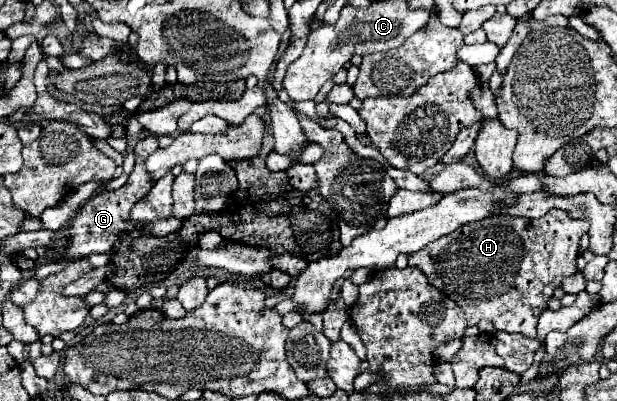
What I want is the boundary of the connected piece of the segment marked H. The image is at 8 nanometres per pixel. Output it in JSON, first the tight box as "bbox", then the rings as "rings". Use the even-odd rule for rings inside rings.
{"bbox":[409,210,589,338],"rings":[[[549,210],[543,218],[537,220],[499,214],[469,222],[455,232],[433,240],[425,248],[409,254],[409,266],[423,270],[435,288],[443,290],[451,300],[455,300],[463,308],[469,326],[477,324],[479,320],[489,320],[493,322],[495,330],[519,332],[527,338],[535,338],[539,314],[547,308],[547,300],[553,296],[553,290],[561,286],[565,276],[577,272],[579,240],[587,232],[589,220],[575,220],[565,210]]]}

